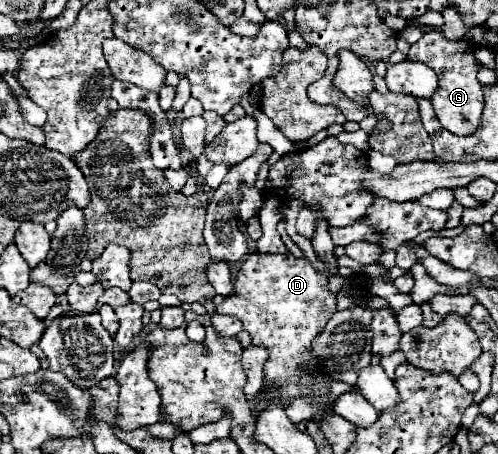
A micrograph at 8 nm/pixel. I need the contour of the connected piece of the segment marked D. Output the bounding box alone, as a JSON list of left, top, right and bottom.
[216,253,358,423]

